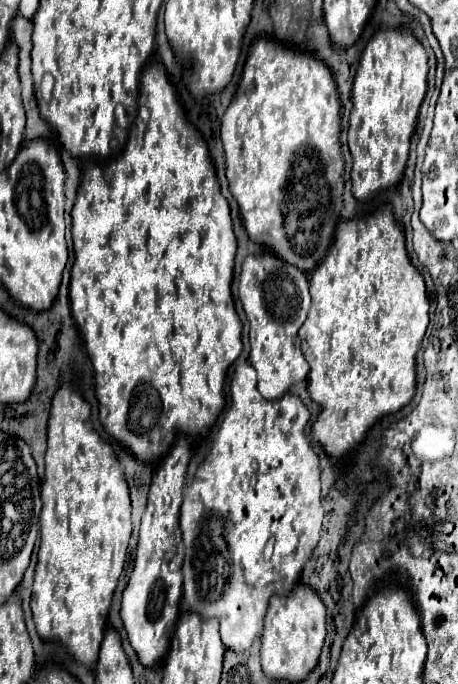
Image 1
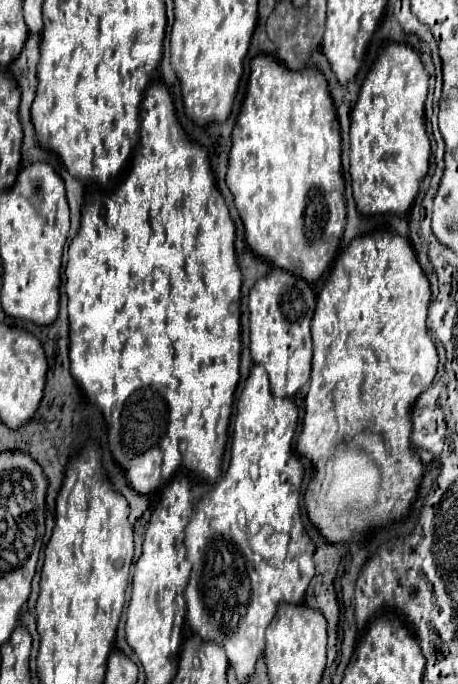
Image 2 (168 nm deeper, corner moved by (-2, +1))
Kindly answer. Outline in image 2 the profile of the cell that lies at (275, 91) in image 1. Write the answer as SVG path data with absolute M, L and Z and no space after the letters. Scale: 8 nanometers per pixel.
M258 54L250 62L248 92L232 130L226 184L244 222L246 242L252 252L308 282L318 280L330 270L344 232L346 204L340 154L340 124L324 74L318 68L292 72L274 56Z

